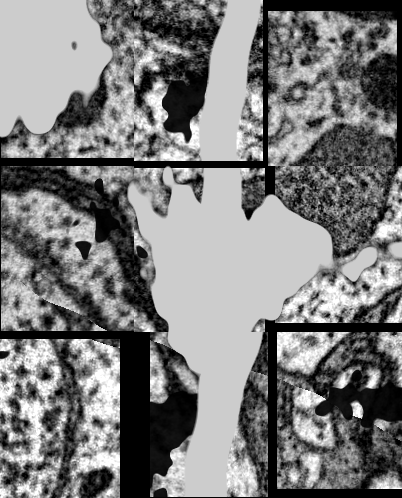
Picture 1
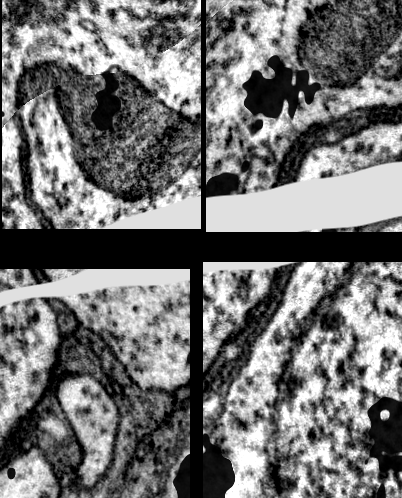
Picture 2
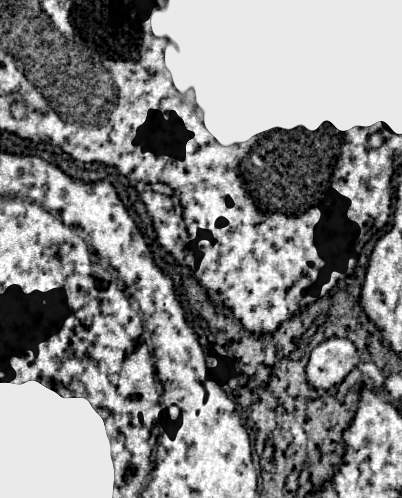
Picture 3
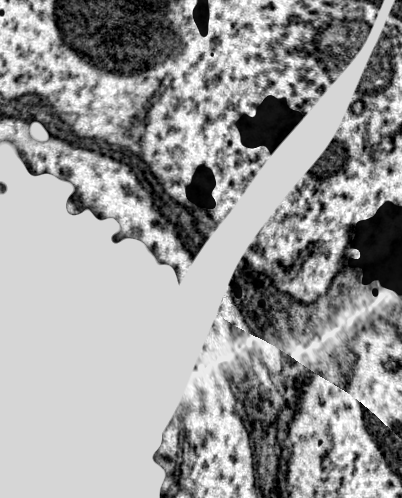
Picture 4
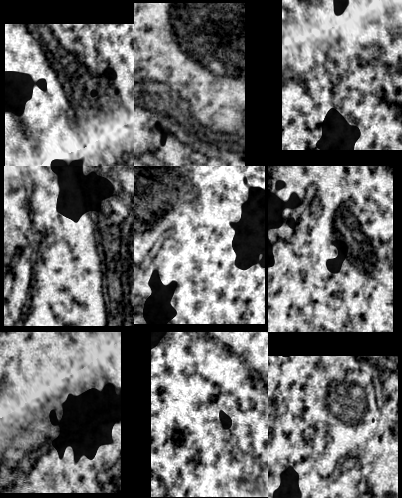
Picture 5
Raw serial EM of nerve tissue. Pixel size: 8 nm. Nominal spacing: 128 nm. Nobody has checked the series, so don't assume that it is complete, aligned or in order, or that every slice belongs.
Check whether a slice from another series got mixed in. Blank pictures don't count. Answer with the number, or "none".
none

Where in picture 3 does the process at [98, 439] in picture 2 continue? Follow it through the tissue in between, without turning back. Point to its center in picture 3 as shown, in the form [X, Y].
[330, 363]

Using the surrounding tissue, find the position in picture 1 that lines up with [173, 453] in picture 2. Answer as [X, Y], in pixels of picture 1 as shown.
[250, 415]

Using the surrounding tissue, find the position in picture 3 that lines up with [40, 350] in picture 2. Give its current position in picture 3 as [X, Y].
[370, 327]

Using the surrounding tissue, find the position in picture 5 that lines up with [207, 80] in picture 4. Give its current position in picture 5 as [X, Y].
[215, 239]

